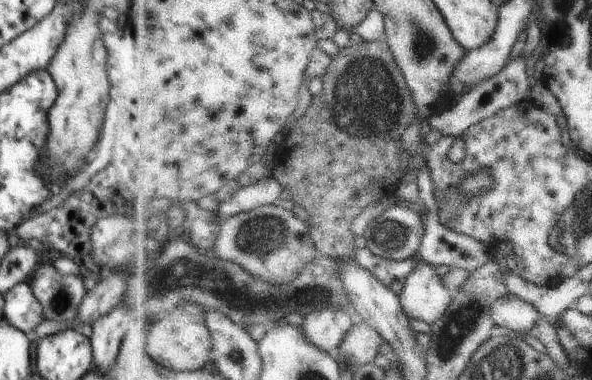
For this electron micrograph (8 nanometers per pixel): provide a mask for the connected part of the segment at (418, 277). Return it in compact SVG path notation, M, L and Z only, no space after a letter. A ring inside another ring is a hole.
M419 263L403 287L401 297L411 319L425 321L431 326L447 315L455 295L446 286L444 277L439 275L438 266Z

